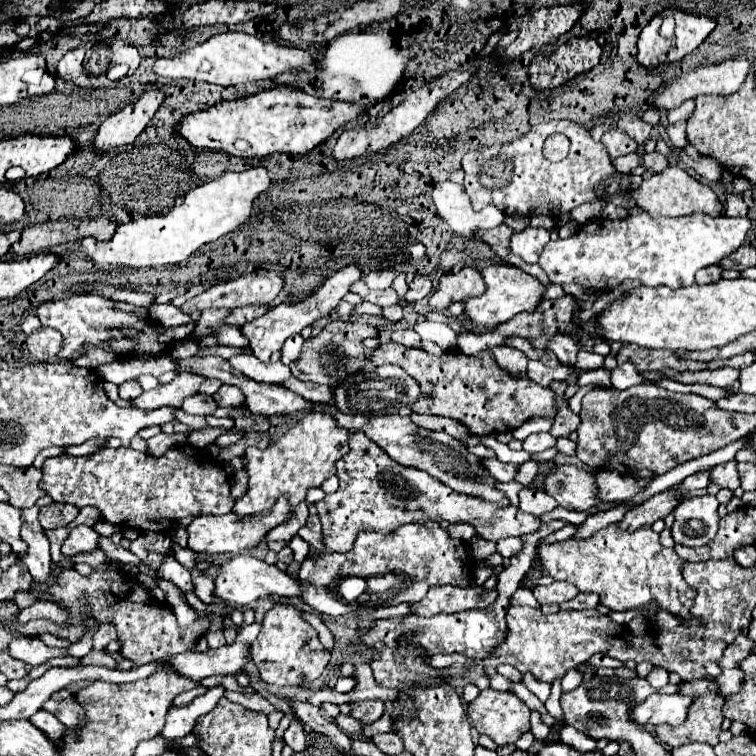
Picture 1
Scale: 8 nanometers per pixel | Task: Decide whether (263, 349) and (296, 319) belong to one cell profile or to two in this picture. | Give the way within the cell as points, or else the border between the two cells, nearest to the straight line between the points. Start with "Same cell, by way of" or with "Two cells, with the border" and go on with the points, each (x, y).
Same cell, by way of (279, 334)

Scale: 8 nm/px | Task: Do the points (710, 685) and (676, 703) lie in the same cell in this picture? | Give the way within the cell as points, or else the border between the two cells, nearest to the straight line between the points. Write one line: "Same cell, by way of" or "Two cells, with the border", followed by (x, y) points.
Two cells, with the border (658, 727), (665, 724), (677, 727), (686, 720), (686, 713), (689, 711), (689, 706), (693, 703), (694, 697), (680, 693)

